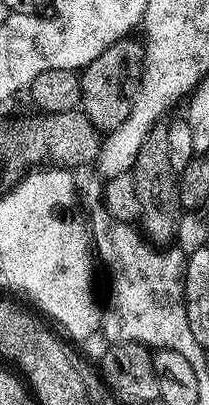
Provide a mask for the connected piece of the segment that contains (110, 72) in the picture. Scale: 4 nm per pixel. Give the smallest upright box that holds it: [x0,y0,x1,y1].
[79,36,145,132]

